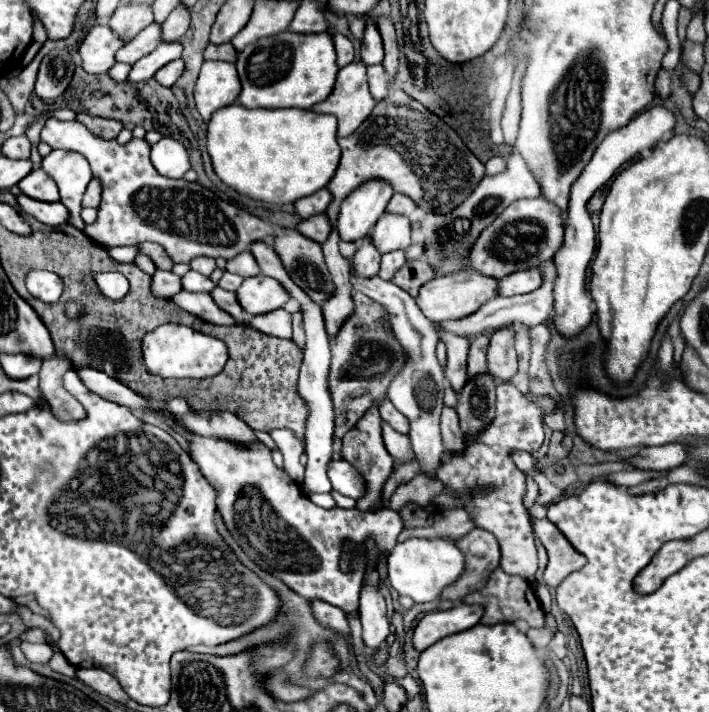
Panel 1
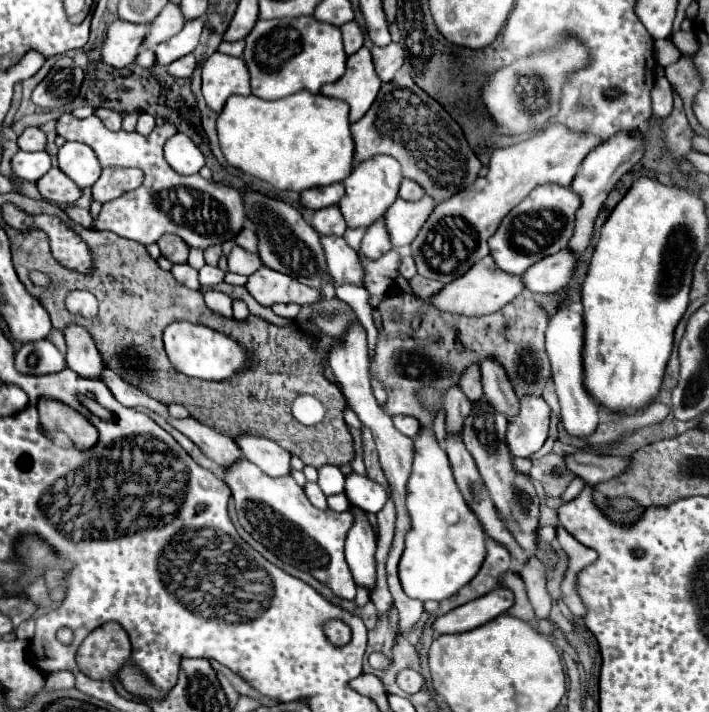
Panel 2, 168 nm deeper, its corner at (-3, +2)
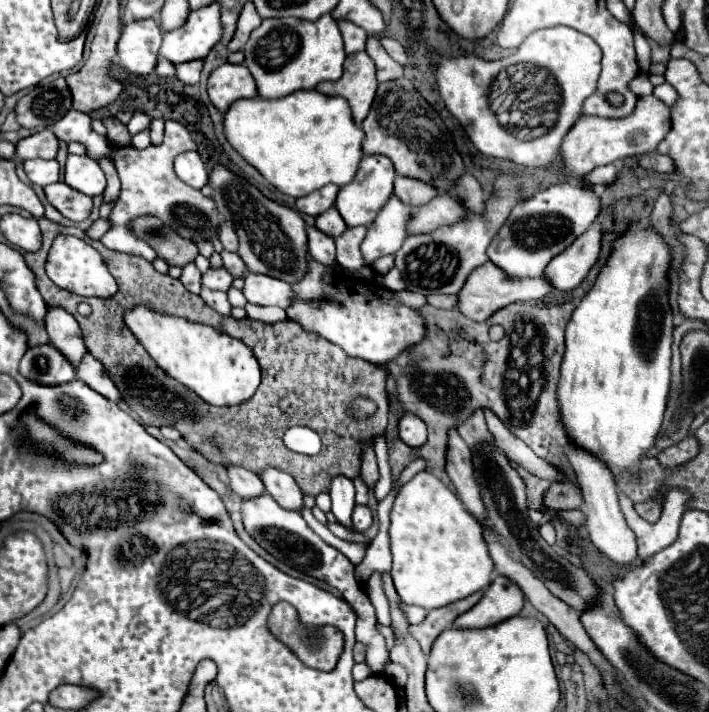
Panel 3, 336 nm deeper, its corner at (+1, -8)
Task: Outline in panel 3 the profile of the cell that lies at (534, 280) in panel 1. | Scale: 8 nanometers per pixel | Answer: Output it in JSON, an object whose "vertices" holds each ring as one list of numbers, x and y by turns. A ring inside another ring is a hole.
{"vertices":[[595,222,583,236,579,236,565,252,547,264,545,272,555,290,573,290,587,276,601,252,601,224]]}

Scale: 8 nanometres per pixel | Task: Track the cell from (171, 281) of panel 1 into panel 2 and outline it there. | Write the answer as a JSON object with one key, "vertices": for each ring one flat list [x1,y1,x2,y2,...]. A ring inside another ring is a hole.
{"vertices":[[181,264,181,266,173,266,171,268,171,274,175,276,175,280,183,286,189,286,191,290,199,290,199,280,197,280,197,270,193,270,191,266,187,264]]}

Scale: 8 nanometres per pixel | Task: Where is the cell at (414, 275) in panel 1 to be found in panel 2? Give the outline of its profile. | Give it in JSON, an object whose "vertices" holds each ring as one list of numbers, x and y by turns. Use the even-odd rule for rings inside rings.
{"vertices":[[419,274,413,276,413,278,409,280,409,284,411,284,415,296,421,296,421,298,425,298,425,300,443,288,441,282,437,282,437,280,427,280,427,278,419,276]]}

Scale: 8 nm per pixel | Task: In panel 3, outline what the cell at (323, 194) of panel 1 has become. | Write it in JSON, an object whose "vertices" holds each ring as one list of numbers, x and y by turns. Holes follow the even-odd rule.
{"vertices":[[327,184,325,188,321,190,315,190,303,198,297,200,297,210,303,212,303,214,311,214,311,216,319,216,323,214,325,210,329,210,335,200,337,200,337,192,339,192,339,186,335,184]]}

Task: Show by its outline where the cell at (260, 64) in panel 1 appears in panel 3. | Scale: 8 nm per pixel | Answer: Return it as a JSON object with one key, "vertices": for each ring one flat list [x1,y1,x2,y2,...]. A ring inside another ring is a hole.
{"vertices":[[331,14,307,22,299,18,267,18,245,44,245,66,251,70,263,98,283,98,297,90,311,90,323,80,339,80,345,60,343,38]]}

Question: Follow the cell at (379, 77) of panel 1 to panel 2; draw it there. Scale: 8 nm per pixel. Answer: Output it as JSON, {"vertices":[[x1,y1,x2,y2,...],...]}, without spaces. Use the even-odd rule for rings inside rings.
{"vertices":[[391,42,385,48,373,46,371,48,373,54,373,64,375,64,375,72,381,78,381,82,391,82,391,78,395,76,395,72,403,66,405,62,405,54,403,48,397,42]]}

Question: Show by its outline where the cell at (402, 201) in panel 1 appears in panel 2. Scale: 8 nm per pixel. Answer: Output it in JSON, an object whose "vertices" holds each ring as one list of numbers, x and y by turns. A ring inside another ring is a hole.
{"vertices":[[407,178,401,182,399,198,407,200,407,202,417,202,417,200,421,200,423,196,425,196,425,192,423,192,423,188,421,188,417,182,411,182,411,180,407,180]]}

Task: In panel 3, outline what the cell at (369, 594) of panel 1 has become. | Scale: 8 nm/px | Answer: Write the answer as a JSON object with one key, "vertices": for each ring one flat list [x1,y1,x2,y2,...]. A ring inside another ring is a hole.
{"vertices":[[335,476,329,486,329,496,331,496,331,512,335,518,347,528,351,528,351,514,355,508,355,488,351,478,347,476]]}

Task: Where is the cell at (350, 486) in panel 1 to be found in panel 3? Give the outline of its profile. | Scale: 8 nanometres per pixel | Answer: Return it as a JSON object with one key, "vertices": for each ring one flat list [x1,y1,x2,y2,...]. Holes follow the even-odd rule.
{"vertices":[[357,506,353,516,351,516,351,524,355,524,355,532,365,532,373,522,373,514,367,506]]}

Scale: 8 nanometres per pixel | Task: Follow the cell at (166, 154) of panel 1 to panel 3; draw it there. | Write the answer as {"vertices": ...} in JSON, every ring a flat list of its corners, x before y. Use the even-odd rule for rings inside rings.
{"vertices":[[197,152,179,154,175,160,175,172,185,184,189,184,197,190,201,190,207,184,207,170]]}

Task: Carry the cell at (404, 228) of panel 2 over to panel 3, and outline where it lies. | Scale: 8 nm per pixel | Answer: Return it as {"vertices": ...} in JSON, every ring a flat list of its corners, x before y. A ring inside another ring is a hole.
{"vertices":[[437,196,435,200,421,206,409,220,407,232,409,234,421,234,421,232,433,232,435,228,455,224,455,220,463,220,467,216,467,208,455,202,449,196]]}

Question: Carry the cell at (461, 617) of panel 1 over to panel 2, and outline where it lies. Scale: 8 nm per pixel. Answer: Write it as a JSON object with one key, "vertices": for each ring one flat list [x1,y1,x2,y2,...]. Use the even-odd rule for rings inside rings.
{"vertices":[[497,588,485,594,483,598,477,598,443,616,437,616,431,628,435,634,455,634,473,630,477,626,487,624,495,616,507,612,511,606,513,606,513,592,507,588]]}

